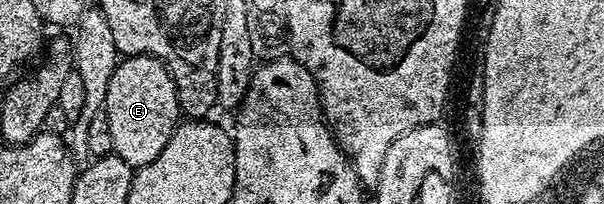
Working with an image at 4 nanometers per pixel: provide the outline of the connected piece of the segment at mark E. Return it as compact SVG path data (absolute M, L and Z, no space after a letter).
M149 55L122 58L107 87L104 112L107 121L111 121L113 154L127 161L127 165L134 169L155 161L155 157L163 153L163 145L167 145L179 122L173 76L161 60Z

